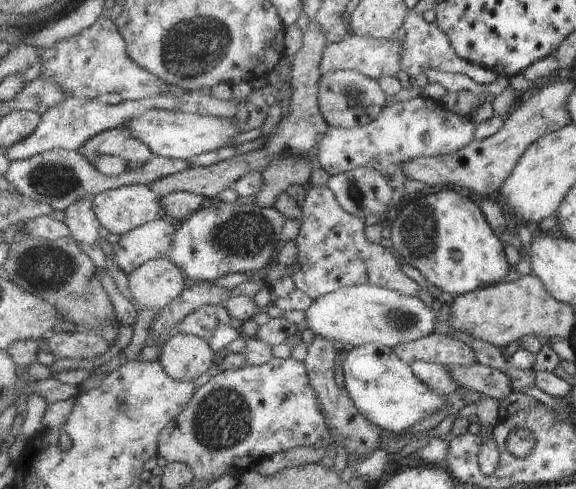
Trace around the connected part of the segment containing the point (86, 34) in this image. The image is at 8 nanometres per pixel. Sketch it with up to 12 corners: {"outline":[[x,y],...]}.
{"outline":[[115,22],[44,49],[40,75],[68,98],[165,94]]}

